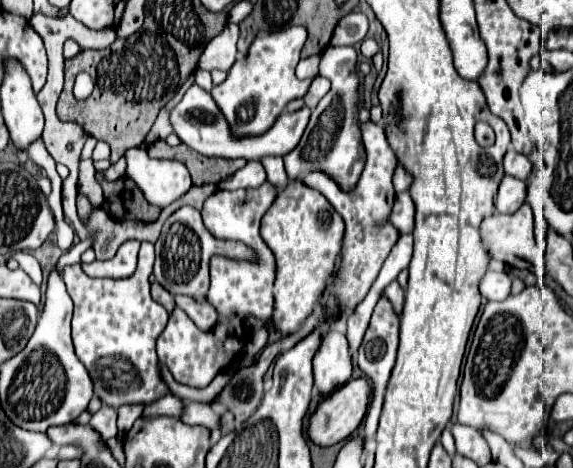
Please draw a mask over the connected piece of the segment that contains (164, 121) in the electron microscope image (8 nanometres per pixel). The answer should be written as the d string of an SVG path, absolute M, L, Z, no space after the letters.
M195 73L189 77L189 79L177 89L177 93L175 93L173 99L161 109L161 113L159 113L159 117L157 117L157 121L155 121L155 125L151 127L151 131L149 131L149 135L147 135L147 143L153 143L153 141L157 141L157 139L165 139L169 133L171 133L171 124L169 121L169 111L177 105L177 103L183 98L186 90L191 87L195 83Z

